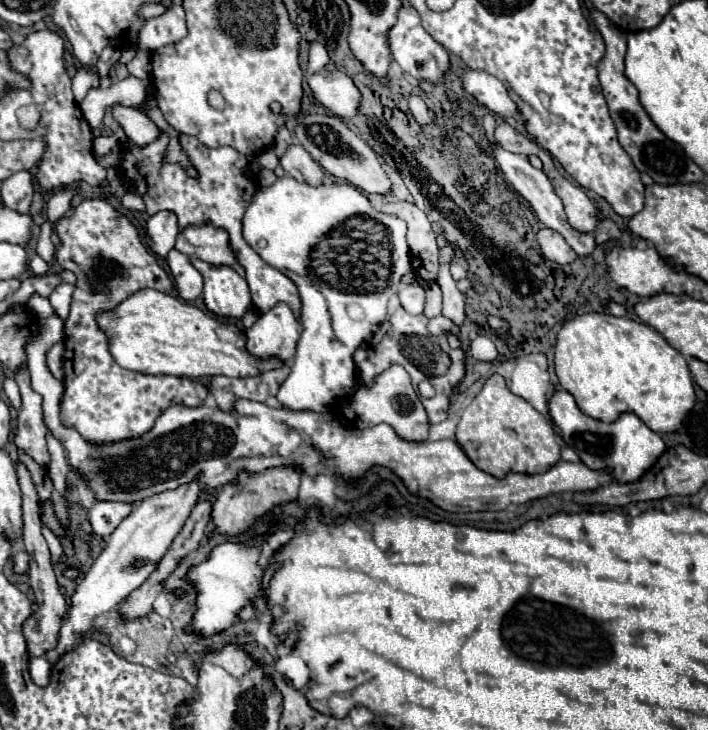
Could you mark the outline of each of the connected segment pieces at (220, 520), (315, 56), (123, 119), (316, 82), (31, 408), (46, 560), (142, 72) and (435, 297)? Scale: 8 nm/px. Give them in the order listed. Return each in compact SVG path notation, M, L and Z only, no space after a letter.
M277 466L267 468L257 474L239 472L237 480L233 484L227 484L219 490L215 502L213 502L213 524L215 532L237 536L239 532L245 532L255 518L269 512L271 508L285 504L289 500L295 500L299 496L299 482L301 482L301 470L293 466Z
M319 42L309 46L309 60L307 60L307 74L315 74L319 70L323 70L329 64L329 54L327 48Z
M115 104L115 118L123 126L127 138L139 146L145 146L159 136L159 128L155 126L155 122L137 108L125 108L121 104Z
M323 70L321 74L315 74L309 78L309 86L315 98L335 116L345 120L357 114L357 108L361 104L361 92L347 74L339 70L333 70L333 72Z
M19 368L15 372L15 382L23 398L23 408L17 418L15 444L19 450L27 452L39 466L45 468L49 464L49 452L45 442L47 426L43 422L43 408L41 408L43 398L37 392L33 392L27 368Z
M19 462L17 464L17 476L19 476L19 486L23 492L23 548L29 554L29 578L31 578L31 588L35 592L35 602L37 610L25 620L23 624L23 636L27 640L27 650L31 656L45 656L49 650L53 650L59 642L59 630L61 630L61 620L67 614L67 604L65 596L59 592L53 564L51 564L51 554L47 548L47 542L41 534L41 518L39 518L39 504L37 504L37 490L31 482L31 476L27 468Z
M139 50L135 54L135 58L127 64L127 70L137 76L137 78L149 78L151 76L151 60L149 60L149 52Z
M431 282L425 288L425 316L433 318L439 314L441 314L441 288L435 282Z

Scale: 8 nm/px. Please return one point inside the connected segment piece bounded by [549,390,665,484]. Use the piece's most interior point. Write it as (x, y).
(627, 446)

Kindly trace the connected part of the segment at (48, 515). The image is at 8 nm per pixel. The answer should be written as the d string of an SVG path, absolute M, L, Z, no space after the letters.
M47 500L45 502L45 506L41 508L43 510L43 520L47 522L47 526L57 534L57 536L61 536L63 534L63 528L57 524L57 520L55 520L55 512L53 512L53 504L51 504L51 500Z

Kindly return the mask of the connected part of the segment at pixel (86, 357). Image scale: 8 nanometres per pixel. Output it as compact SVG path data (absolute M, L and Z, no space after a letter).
M83 200L69 216L63 216L55 230L61 238L61 246L57 248L55 260L61 268L71 270L77 276L75 292L71 300L71 312L65 322L65 394L61 400L61 422L69 428L75 428L83 440L91 444L111 444L121 440L139 438L149 432L155 420L173 404L183 406L199 406L207 398L209 390L203 382L191 378L177 378L177 376L139 376L137 372L123 370L109 352L109 336L97 326L97 316L101 312L115 310L121 302L131 298L135 292L143 288L153 288L165 294L173 294L173 282L169 280L167 272L159 266L153 254L147 252L143 246L137 228L125 214L119 214L109 202L105 200Z

